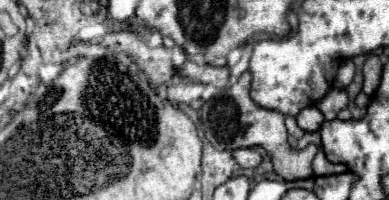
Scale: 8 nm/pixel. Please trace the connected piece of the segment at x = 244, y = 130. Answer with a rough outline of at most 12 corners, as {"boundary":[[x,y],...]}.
{"boundary":[[250,71],[206,101],[216,149],[264,147],[286,181],[312,177],[318,147],[292,149],[284,115],[250,99]]}

